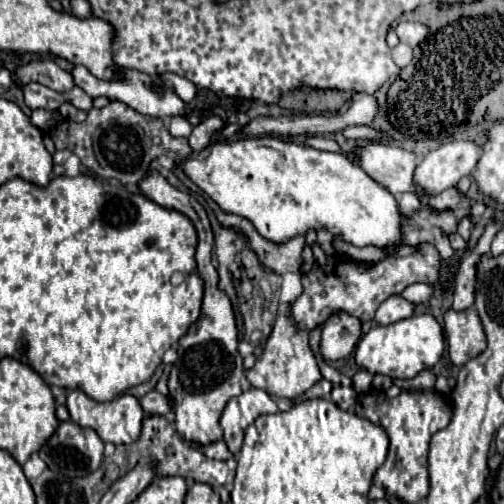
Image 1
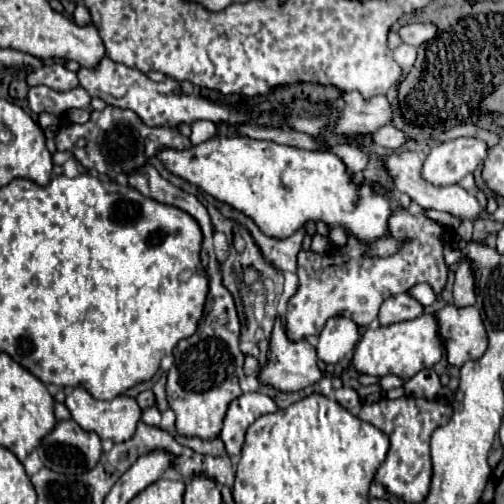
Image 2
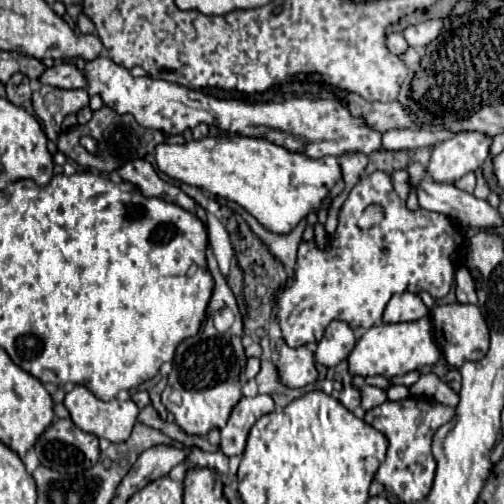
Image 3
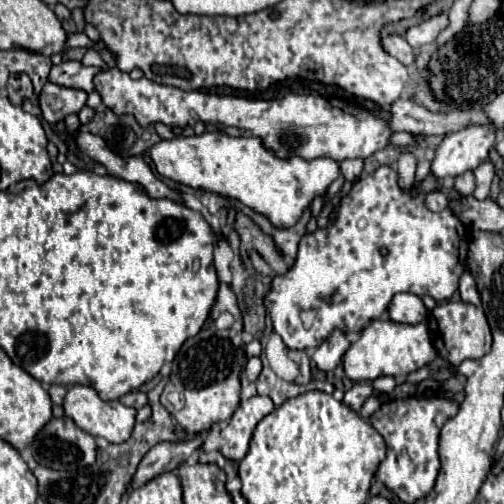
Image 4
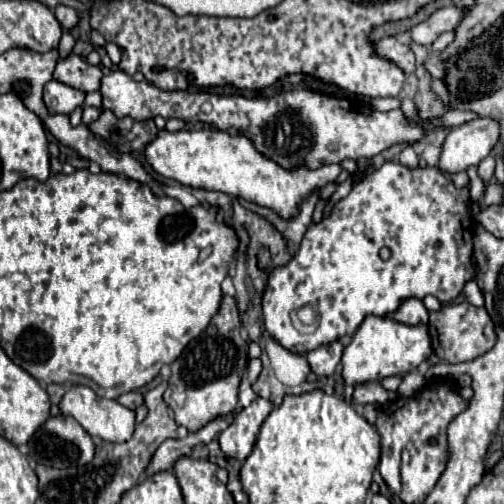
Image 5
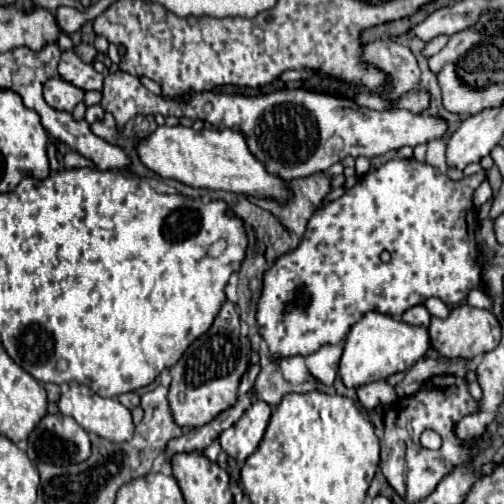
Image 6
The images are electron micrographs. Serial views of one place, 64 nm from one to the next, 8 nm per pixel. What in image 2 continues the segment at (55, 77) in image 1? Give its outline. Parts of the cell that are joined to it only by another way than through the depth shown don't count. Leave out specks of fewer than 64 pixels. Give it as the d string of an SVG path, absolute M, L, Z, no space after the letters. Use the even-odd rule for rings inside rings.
M44 64L36 70L30 70L26 74L26 82L28 82L28 86L44 84L52 90L66 92L66 90L72 90L78 86L78 76L76 76L76 72L66 70L62 64Z

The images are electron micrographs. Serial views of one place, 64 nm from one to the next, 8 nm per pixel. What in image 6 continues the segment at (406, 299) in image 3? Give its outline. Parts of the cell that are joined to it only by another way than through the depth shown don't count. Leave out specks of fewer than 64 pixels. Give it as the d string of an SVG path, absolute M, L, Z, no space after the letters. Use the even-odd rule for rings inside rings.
M418 304L416 308L408 308L408 312L404 312L402 322L412 324L412 326L424 326L424 328L428 328L428 324L430 324L430 312L426 310L426 306Z

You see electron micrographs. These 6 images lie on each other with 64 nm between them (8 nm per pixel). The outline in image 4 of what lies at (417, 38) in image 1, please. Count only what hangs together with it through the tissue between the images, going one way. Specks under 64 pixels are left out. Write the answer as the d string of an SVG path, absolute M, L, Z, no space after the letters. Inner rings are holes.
M438 14L418 26L412 26L408 28L406 32L406 40L412 48L420 48L420 46L426 46L426 44L432 44L436 40L436 36L440 34L440 30L444 30L448 26L448 16L446 14Z

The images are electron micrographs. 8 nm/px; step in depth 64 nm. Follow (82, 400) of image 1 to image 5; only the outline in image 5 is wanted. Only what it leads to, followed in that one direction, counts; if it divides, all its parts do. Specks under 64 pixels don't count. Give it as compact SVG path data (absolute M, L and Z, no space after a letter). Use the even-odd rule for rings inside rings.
M70 386L60 402L60 410L64 416L72 416L90 436L100 436L108 442L126 442L134 432L134 412L122 406L118 400L106 400L96 396L96 392L88 386Z

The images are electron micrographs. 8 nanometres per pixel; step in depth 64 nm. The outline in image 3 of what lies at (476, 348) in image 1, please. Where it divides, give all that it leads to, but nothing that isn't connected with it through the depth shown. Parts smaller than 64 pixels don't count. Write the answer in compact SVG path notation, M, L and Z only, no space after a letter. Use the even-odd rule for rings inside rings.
M472 304L438 306L432 310L432 324L434 324L434 340L450 366L460 368L464 362L480 360L488 352L490 334L488 334L488 326L486 326L478 306L472 306Z

